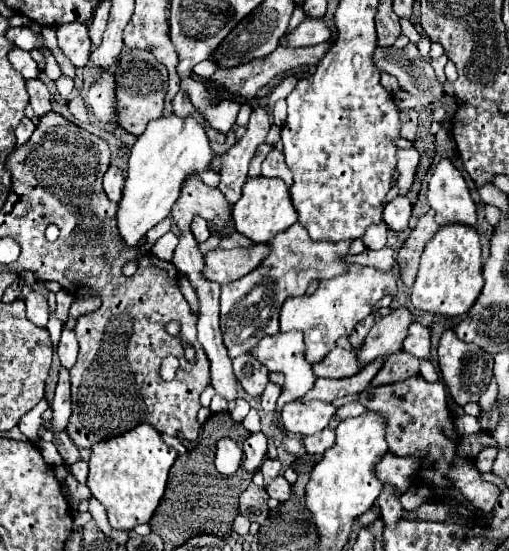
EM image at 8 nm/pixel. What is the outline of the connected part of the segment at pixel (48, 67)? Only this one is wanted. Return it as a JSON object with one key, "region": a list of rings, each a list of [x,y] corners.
{"region":[[[42,48],[40,51],[41,54],[43,54],[43,60],[45,60],[45,68],[43,68],[43,72],[45,72],[51,80],[57,80],[57,78],[61,76],[61,68],[59,68],[57,60],[53,58],[53,54],[51,54],[49,48]]]}

